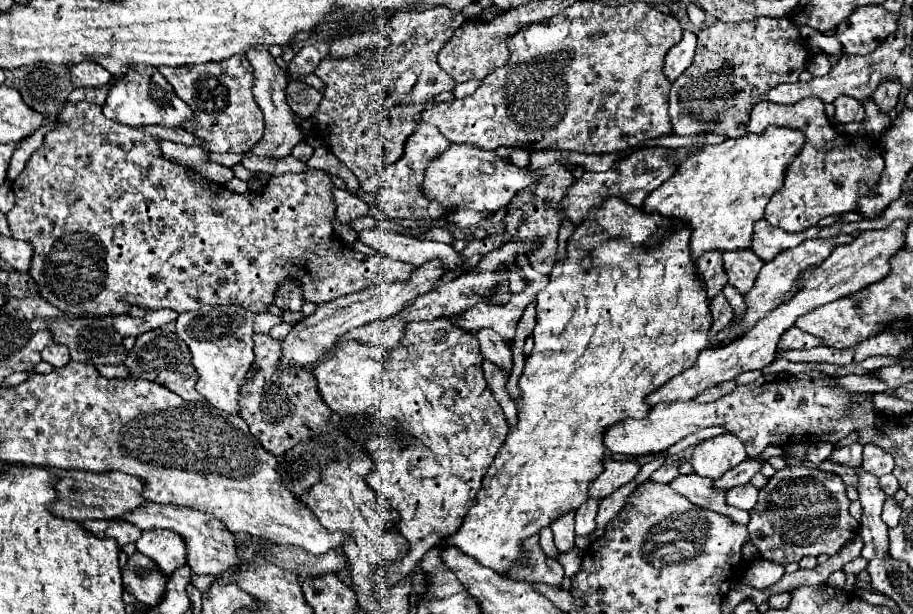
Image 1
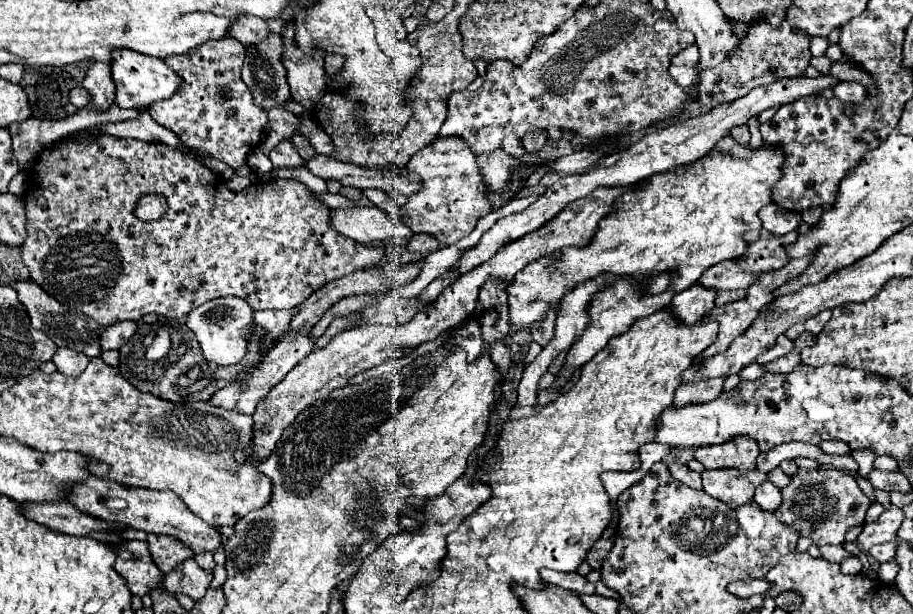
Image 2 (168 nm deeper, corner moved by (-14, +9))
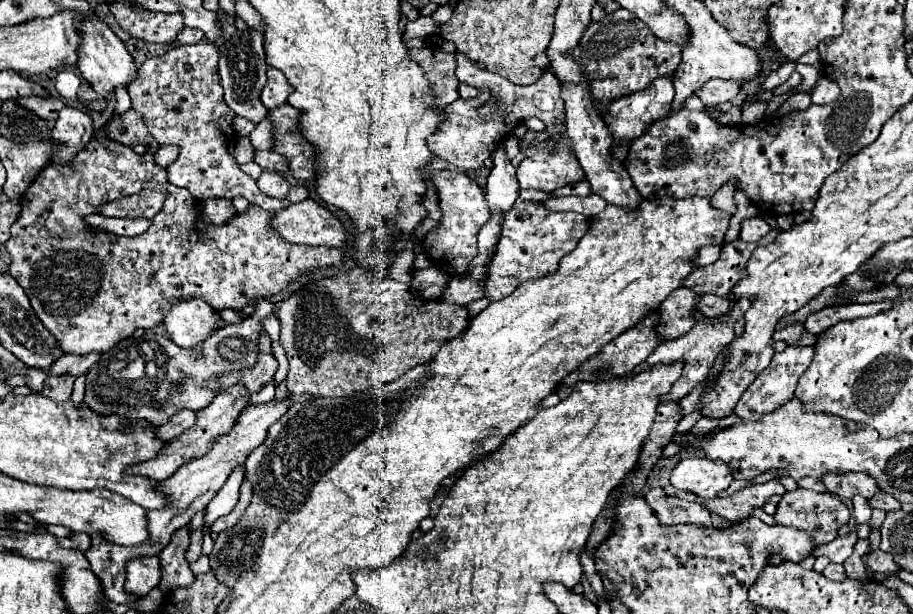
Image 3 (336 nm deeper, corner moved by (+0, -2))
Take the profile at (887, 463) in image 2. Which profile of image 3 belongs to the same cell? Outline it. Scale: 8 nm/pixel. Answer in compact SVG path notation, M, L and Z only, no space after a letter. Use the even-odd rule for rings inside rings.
M828 474L826 478L822 478L822 482L826 484L826 488L832 494L842 496L846 500L852 500L856 494L860 494L864 498L872 498L878 492L876 480L868 474L842 474L842 476Z

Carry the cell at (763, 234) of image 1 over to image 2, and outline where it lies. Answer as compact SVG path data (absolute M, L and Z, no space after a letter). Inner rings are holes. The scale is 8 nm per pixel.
M776 203L766 205L760 211L760 219L762 219L762 227L766 231L770 231L772 235L776 235L776 237L782 237L782 235L786 235L790 231L796 231L798 225L802 223L800 213L780 209L780 207L776 207Z

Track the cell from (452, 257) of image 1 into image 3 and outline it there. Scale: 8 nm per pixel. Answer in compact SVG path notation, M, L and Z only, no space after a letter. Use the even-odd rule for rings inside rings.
M314 200L290 204L272 216L272 228L292 244L340 248L346 242L344 226Z

